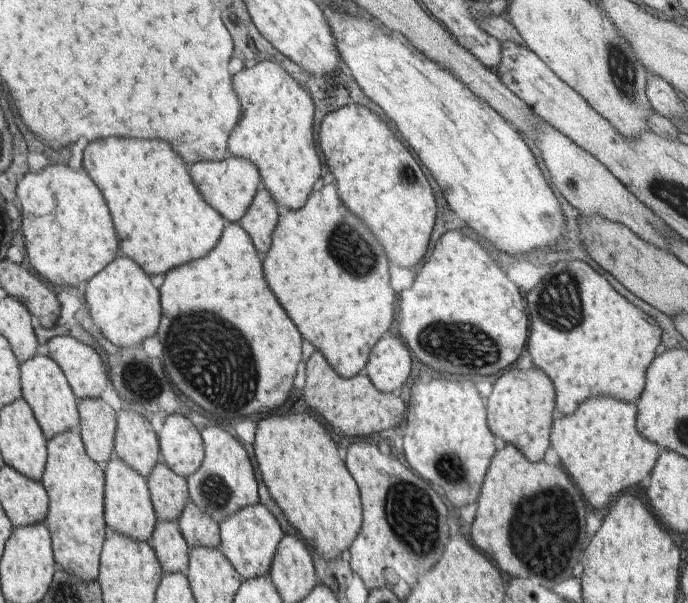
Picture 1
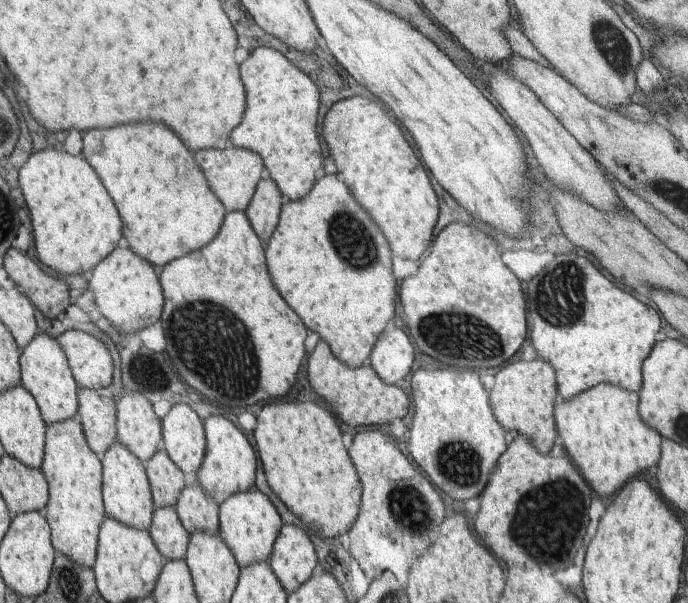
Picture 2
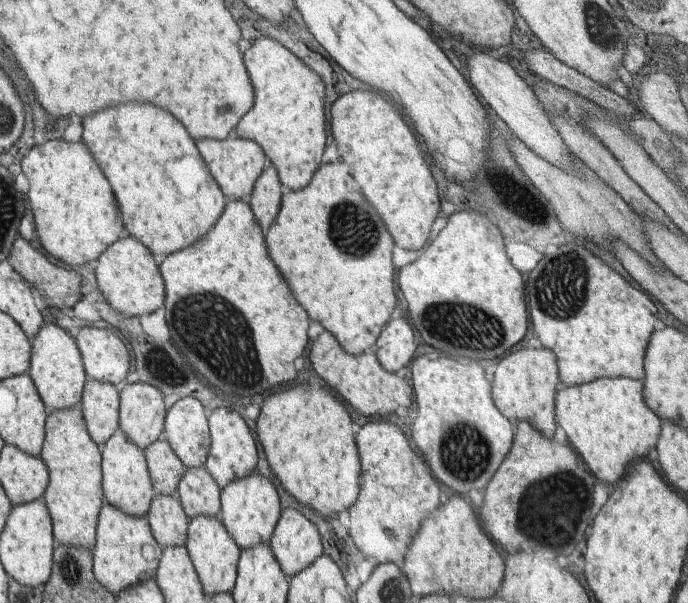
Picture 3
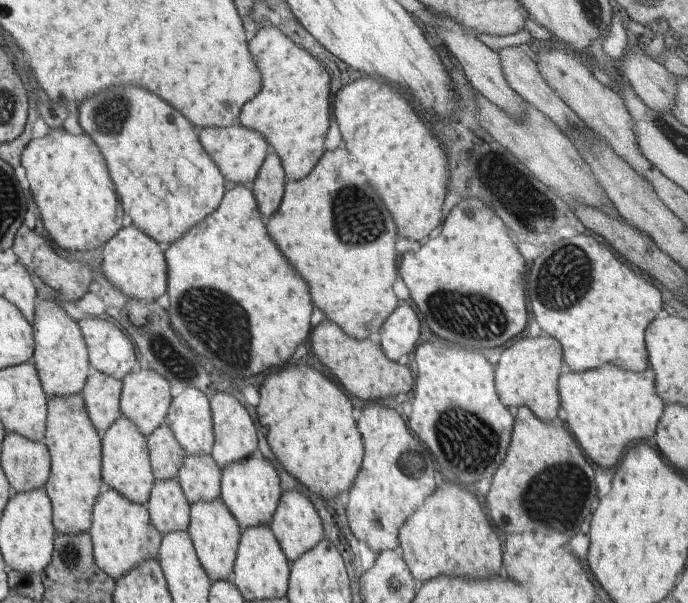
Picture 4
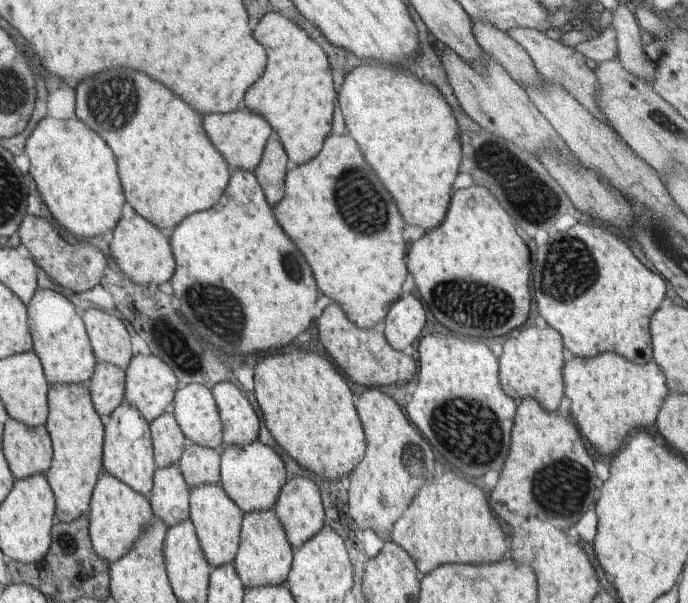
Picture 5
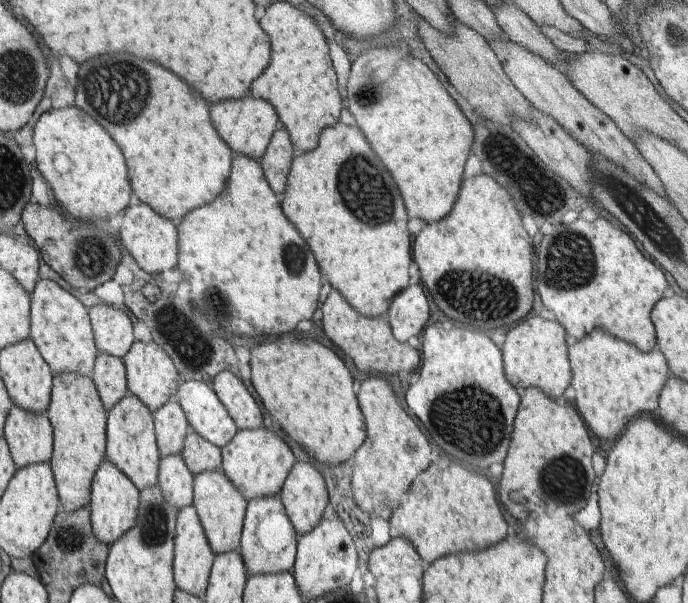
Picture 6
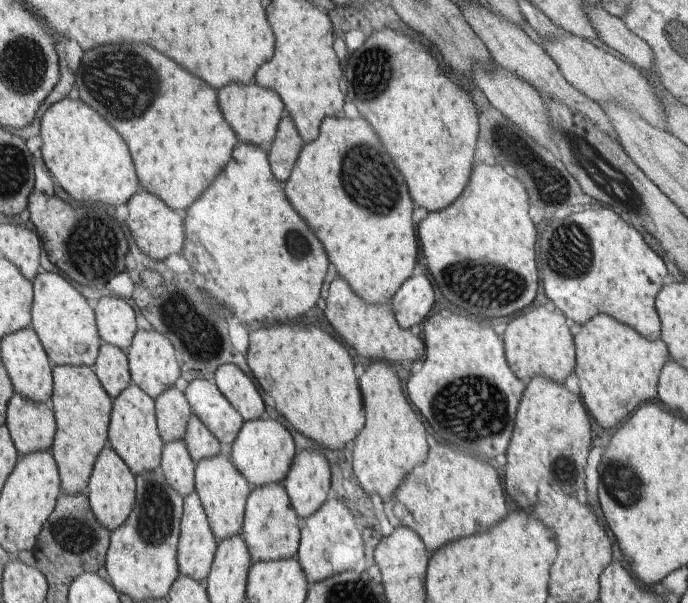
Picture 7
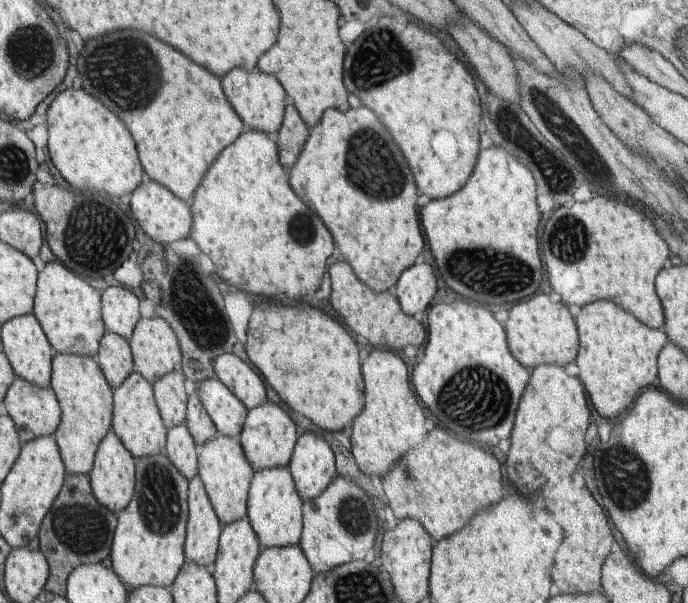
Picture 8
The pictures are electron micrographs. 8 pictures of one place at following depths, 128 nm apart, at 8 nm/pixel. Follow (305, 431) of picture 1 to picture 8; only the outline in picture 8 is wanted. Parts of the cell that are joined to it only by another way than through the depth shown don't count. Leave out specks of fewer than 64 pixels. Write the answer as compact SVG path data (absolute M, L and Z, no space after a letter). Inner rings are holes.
M272 302L264 306L264 326L262 326L262 306L256 306L249 320L248 338L245 342L250 362L260 369L260 374L274 392L286 402L290 410L298 416L308 418L312 424L328 432L349 430L350 425L363 412L365 405L364 380L358 364L358 346L352 336L321 310L319 305L302 302Z

